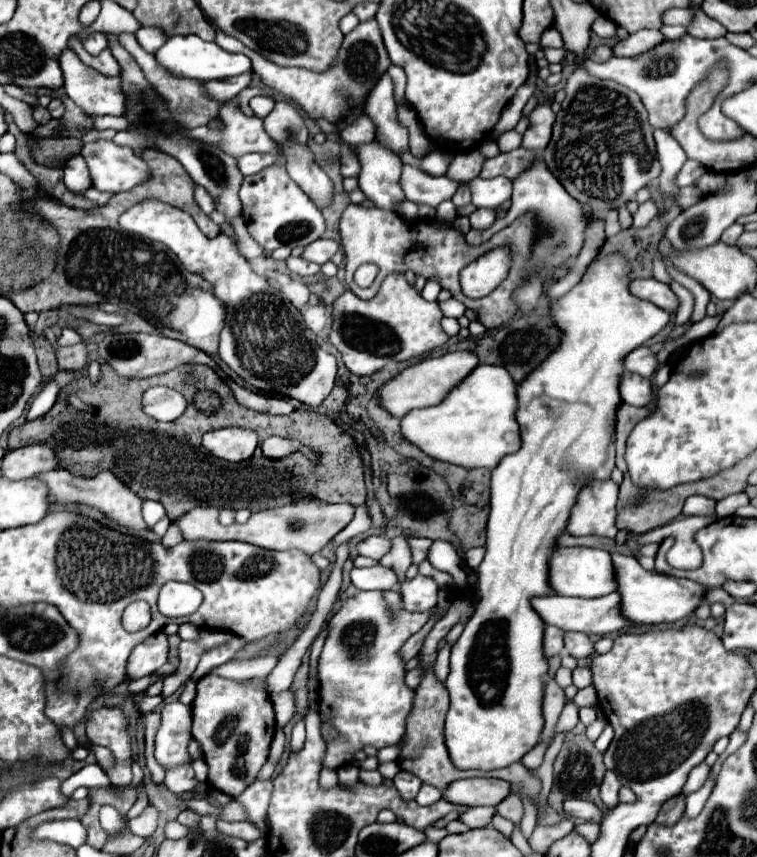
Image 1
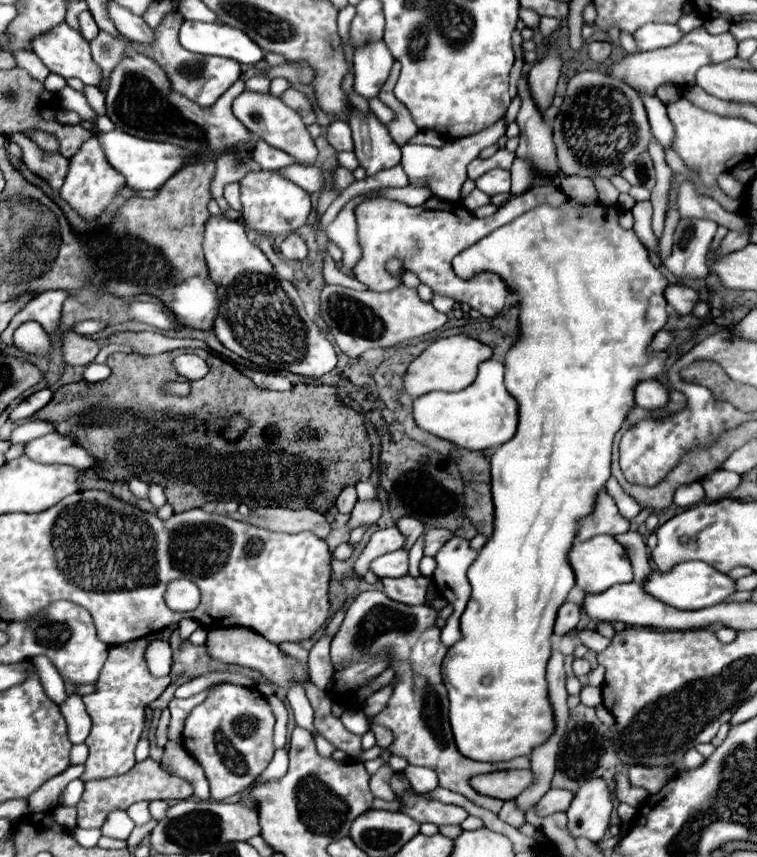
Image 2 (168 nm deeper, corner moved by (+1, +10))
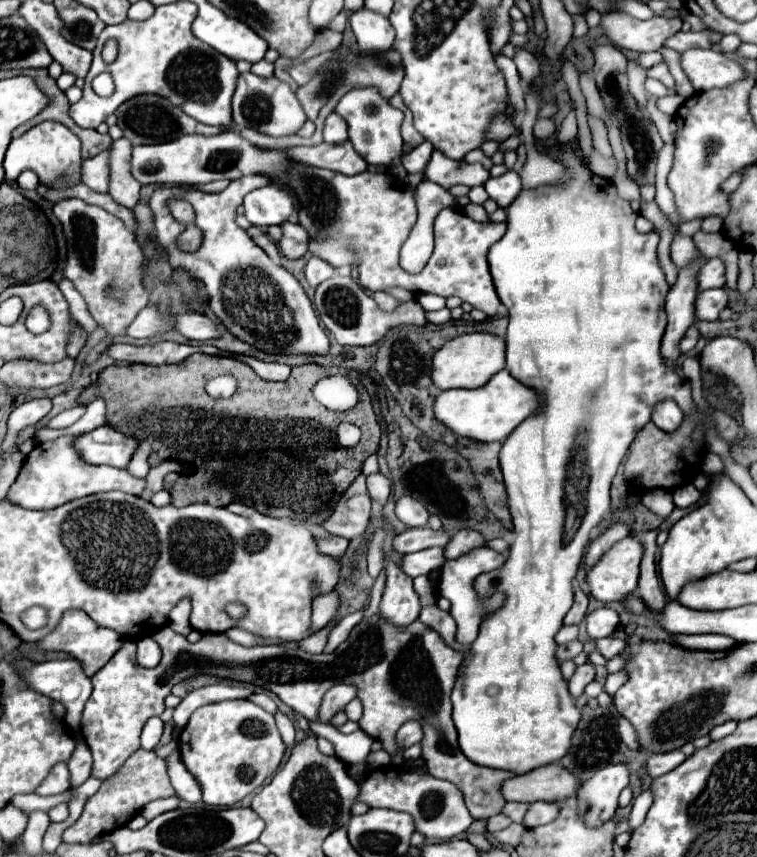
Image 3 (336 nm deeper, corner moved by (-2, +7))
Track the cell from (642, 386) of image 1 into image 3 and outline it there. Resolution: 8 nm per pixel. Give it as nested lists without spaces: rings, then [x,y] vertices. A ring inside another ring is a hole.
[[[663,400],[663,402],[659,402],[655,406],[651,420],[663,432],[675,432],[681,426],[681,422],[683,422],[683,412],[681,412],[681,408],[675,402]]]

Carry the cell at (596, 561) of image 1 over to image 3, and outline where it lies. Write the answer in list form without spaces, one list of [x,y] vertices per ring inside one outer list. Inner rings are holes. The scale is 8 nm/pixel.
[[[633,536],[615,544],[587,574],[593,598],[601,602],[619,602],[633,594],[639,582],[641,556],[643,544]]]

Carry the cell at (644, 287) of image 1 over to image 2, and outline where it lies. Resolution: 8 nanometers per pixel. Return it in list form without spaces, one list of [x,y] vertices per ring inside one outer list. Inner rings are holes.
[[[668,285],[668,289],[664,289],[664,297],[668,301],[668,305],[672,305],[672,309],[680,315],[686,315],[692,311],[694,303],[698,301],[698,293],[690,287],[684,287],[684,285]]]

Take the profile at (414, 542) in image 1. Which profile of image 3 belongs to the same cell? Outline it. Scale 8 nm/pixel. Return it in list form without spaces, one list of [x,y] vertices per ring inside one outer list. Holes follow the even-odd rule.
[[[459,530],[457,534],[453,534],[451,544],[447,544],[445,556],[459,558],[459,556],[463,556],[475,548],[483,548],[483,546],[487,546],[487,542],[477,530]]]

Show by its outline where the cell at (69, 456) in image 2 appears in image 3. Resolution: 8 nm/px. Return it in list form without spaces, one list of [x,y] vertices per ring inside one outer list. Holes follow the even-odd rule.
[[[99,426],[75,440],[77,452],[89,464],[107,464],[115,468],[127,468],[137,446],[133,436],[121,434],[113,426]]]

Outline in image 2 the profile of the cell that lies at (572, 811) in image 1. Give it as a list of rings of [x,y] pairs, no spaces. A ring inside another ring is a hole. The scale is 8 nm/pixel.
[[[550,789],[538,803],[536,803],[536,811],[538,815],[550,815],[556,811],[566,811],[570,807],[574,793],[566,791],[566,789]]]

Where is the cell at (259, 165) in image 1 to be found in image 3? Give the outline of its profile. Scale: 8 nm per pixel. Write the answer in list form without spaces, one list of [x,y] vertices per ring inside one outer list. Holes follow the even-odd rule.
[[[347,140],[345,144],[319,144],[319,146],[295,146],[289,148],[289,156],[303,164],[329,168],[341,174],[359,174],[367,170],[367,162],[355,152],[353,144]]]

